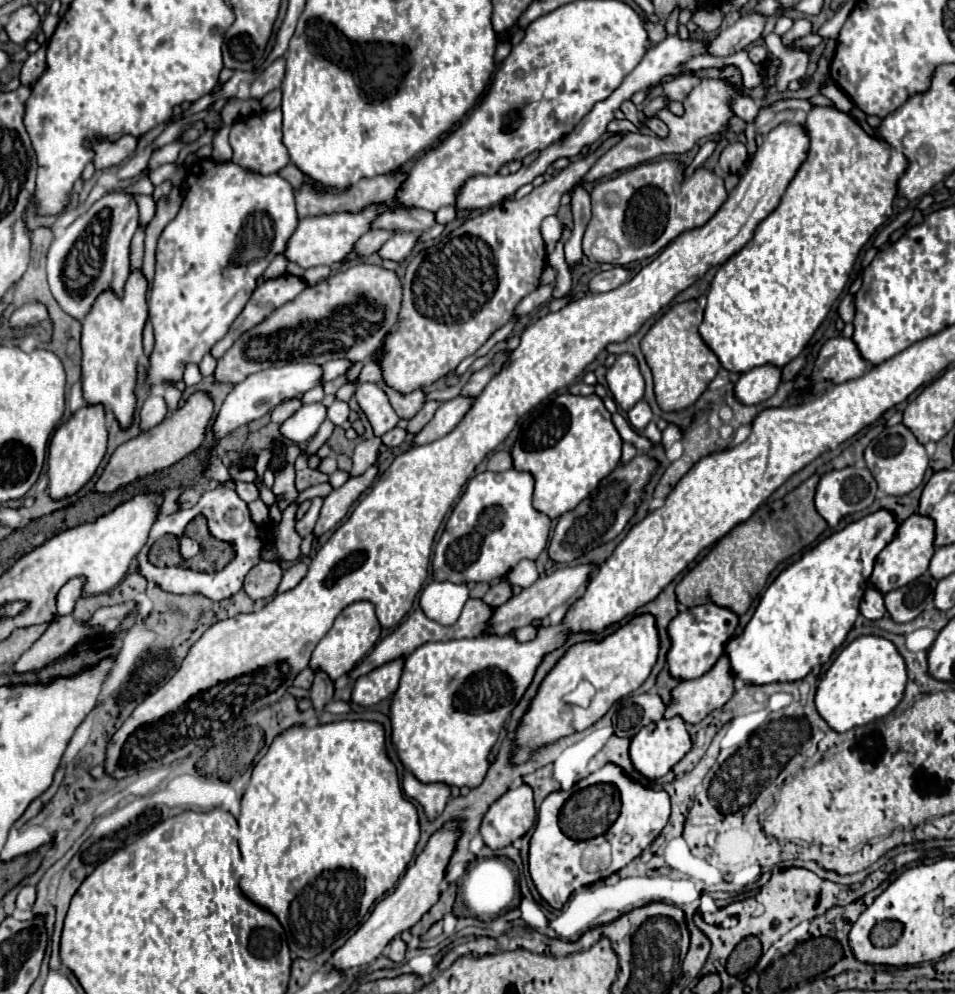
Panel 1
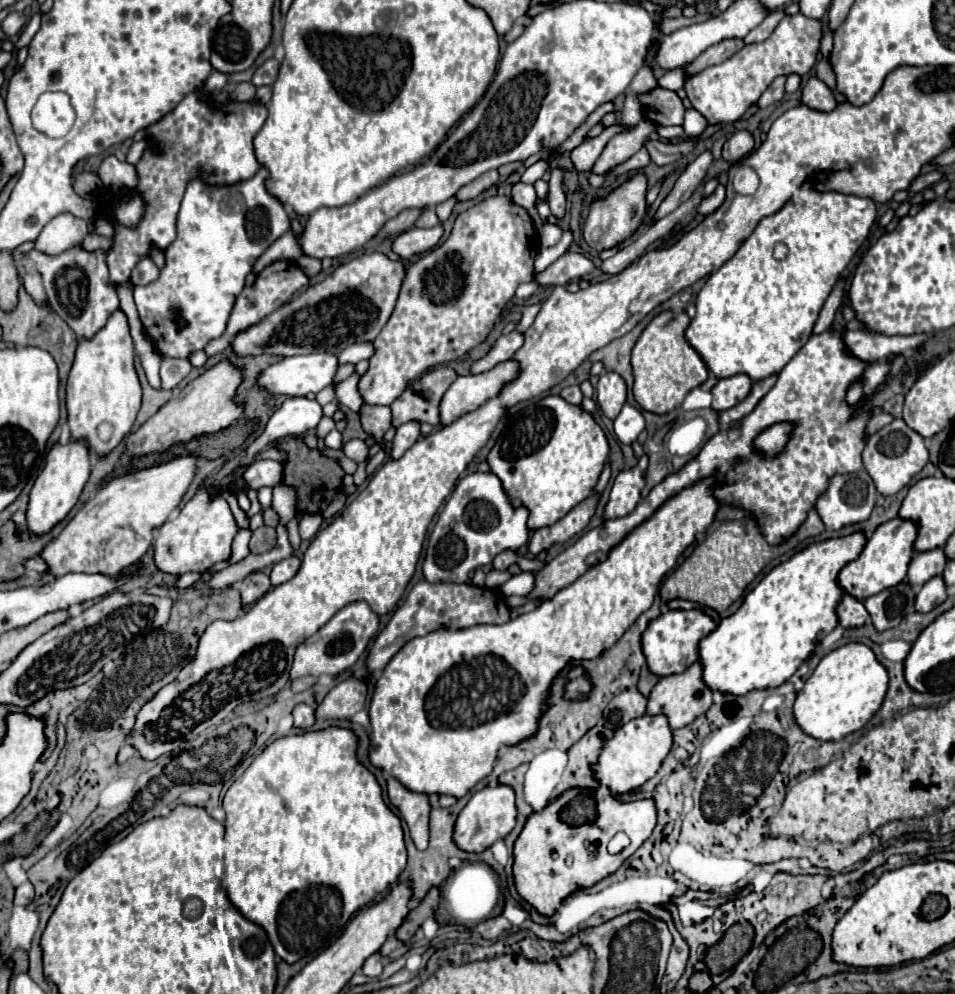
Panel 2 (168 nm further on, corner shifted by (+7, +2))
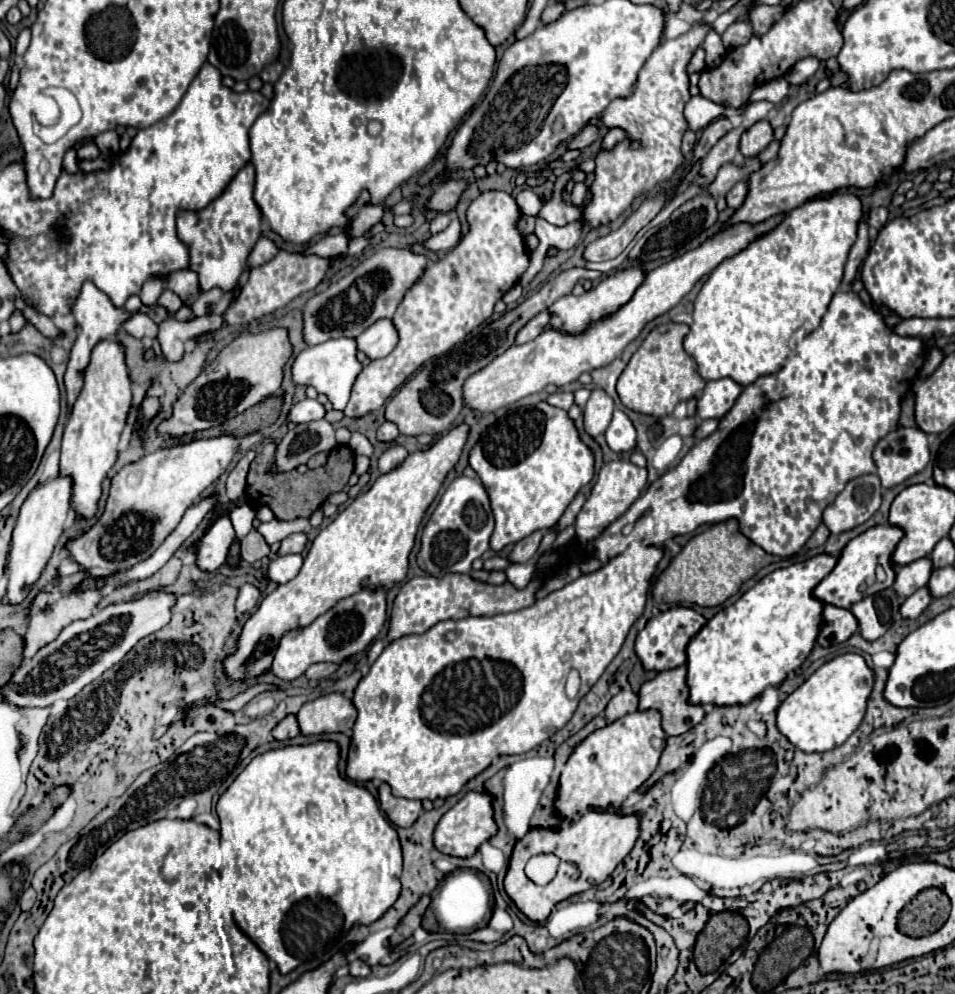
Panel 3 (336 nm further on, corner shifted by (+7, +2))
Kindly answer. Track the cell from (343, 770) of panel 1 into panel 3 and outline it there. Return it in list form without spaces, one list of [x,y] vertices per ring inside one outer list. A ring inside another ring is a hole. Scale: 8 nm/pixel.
[[[313,742],[307,746],[285,746],[277,750],[269,750],[265,754],[255,756],[245,770],[233,780],[233,784],[221,794],[219,802],[215,806],[220,822],[220,848],[221,870],[219,870],[219,902],[229,901],[229,910],[233,912],[233,920],[239,926],[239,930],[249,936],[257,948],[277,964],[281,974],[289,974],[303,962],[319,960],[333,950],[339,948],[343,938],[347,936],[353,926],[369,926],[375,920],[379,920],[399,898],[401,892],[401,848],[395,828],[387,822],[383,812],[377,806],[377,800],[373,794],[369,794],[367,788],[357,786],[351,780],[345,780],[339,776],[337,770],[339,762],[339,746],[335,742]]]

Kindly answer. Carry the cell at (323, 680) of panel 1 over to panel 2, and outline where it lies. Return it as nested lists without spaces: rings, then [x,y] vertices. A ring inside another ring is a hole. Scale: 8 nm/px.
[[[299,704],[293,710],[293,718],[295,718],[295,726],[309,728],[315,724],[315,708],[309,704]]]

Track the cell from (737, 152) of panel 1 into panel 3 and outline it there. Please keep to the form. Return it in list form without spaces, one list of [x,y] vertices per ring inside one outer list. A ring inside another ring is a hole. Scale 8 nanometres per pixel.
[[[761,120],[753,124],[747,132],[741,136],[741,152],[743,156],[757,156],[767,148],[767,144],[773,140],[773,128],[767,120]]]

